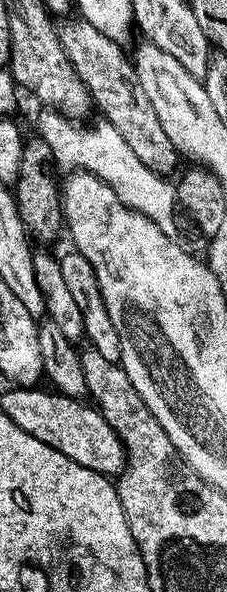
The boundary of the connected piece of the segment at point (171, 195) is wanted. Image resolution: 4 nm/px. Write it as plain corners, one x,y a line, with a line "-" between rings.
41,110
37,116
36,135
41,136
53,151
53,159
57,164
61,163
65,170
80,170
89,172
92,176
98,176
111,190
115,190
117,197
127,207
136,212
144,212
163,230
163,234
176,237
177,224
173,221
173,208
175,209
175,188
172,183
168,184
166,177
160,172
153,172
135,154
131,154
131,146
123,142
123,134
115,130
103,118
97,118
94,124
84,128
84,123
76,119
64,116
62,112

